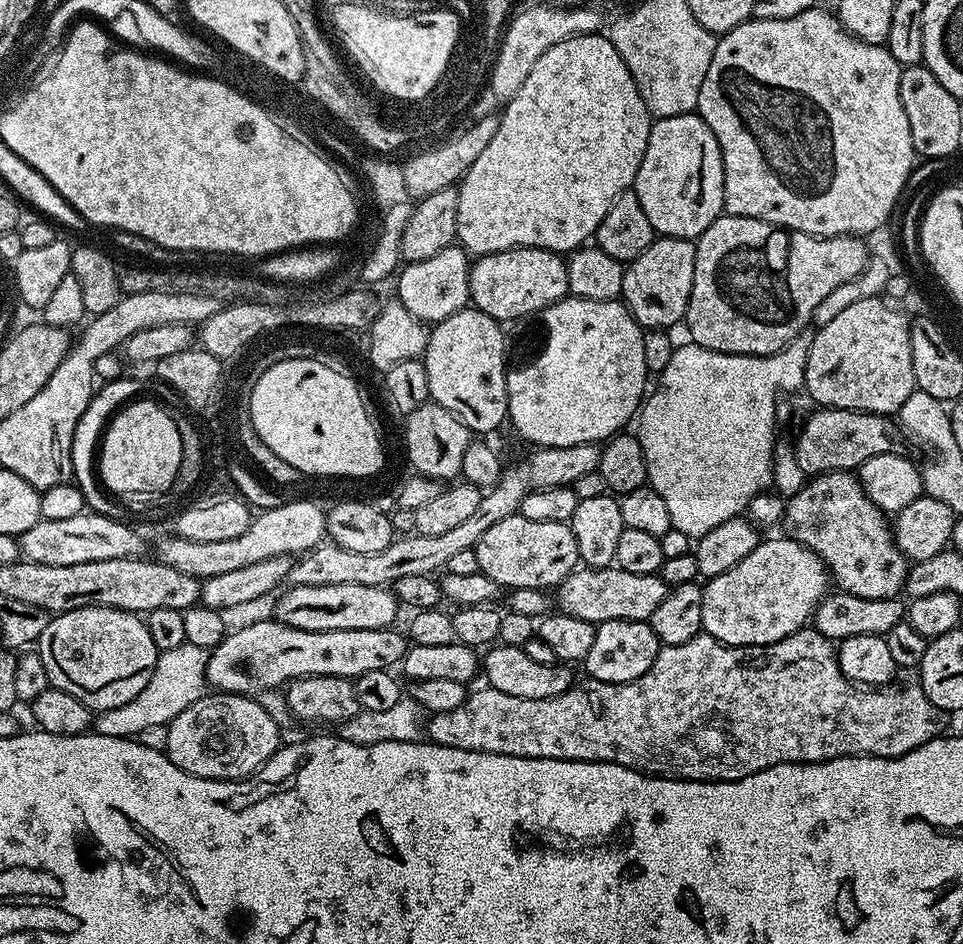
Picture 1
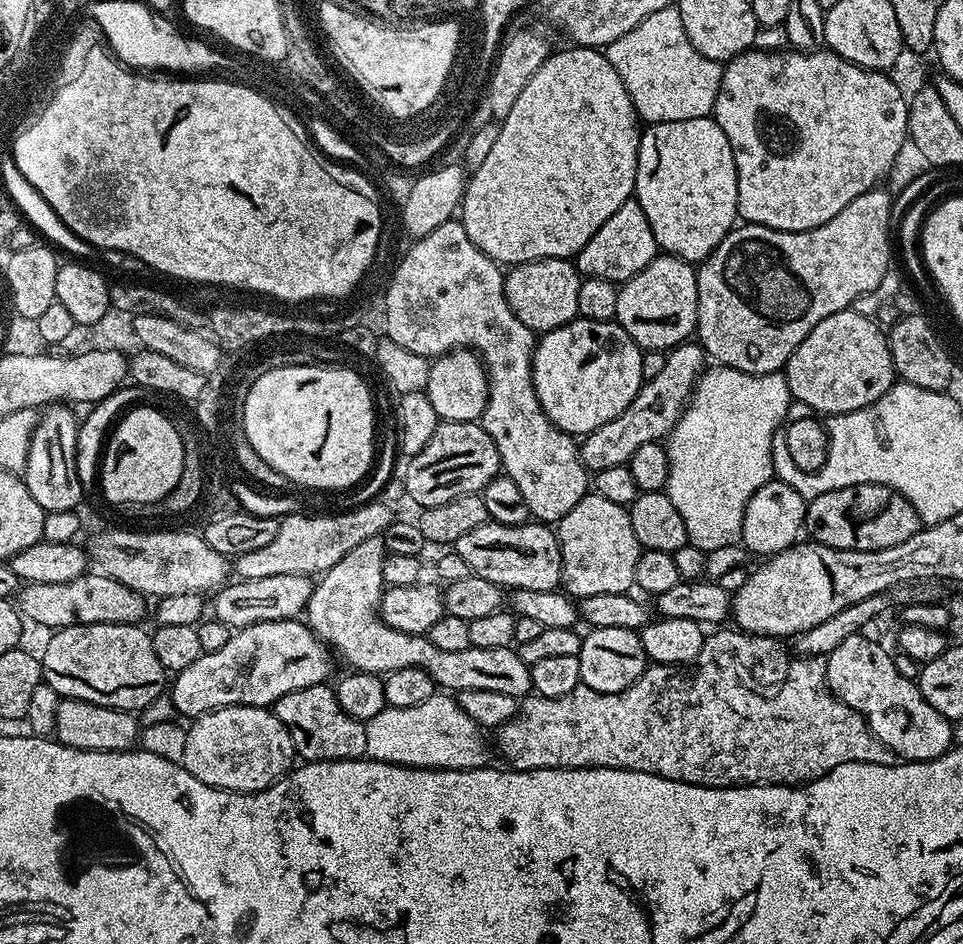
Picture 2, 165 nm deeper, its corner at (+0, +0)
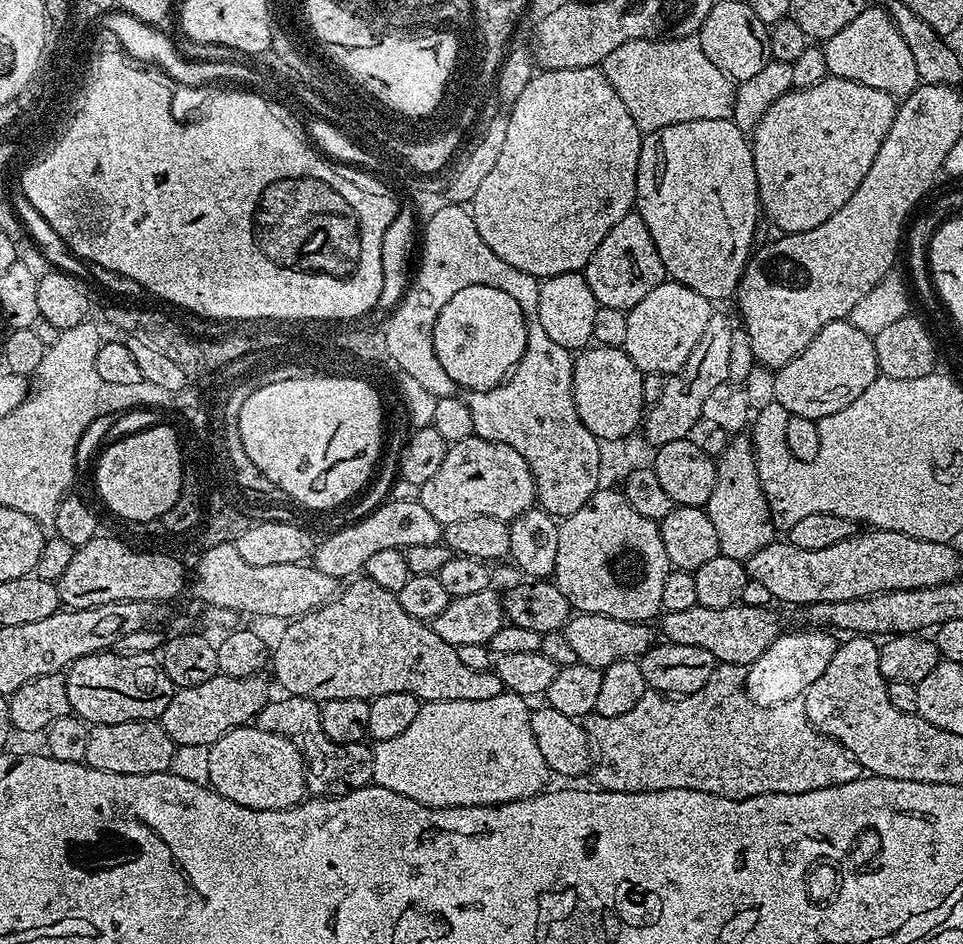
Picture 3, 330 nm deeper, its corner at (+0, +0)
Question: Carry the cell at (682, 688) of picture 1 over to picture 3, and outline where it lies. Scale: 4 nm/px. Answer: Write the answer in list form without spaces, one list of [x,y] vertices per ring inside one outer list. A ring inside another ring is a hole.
[[[717,663],[707,680],[699,688],[683,694],[665,694],[662,692],[645,691],[631,704],[625,712],[619,712],[617,716],[595,717],[596,721],[587,725],[586,731],[590,737],[590,748],[594,753],[594,767],[591,769],[591,783],[597,789],[605,792],[653,792],[662,788],[689,788],[690,790],[702,790],[715,796],[730,796],[733,798],[743,798],[746,796],[757,796],[763,792],[785,792],[786,794],[798,794],[799,792],[809,792],[818,790],[826,786],[834,786],[842,782],[857,779],[861,775],[862,769],[857,764],[855,758],[836,740],[831,740],[828,736],[823,736],[817,728],[809,724],[804,714],[803,707],[796,702],[785,702],[775,704],[767,708],[758,706],[749,698],[744,690],[745,673],[739,664]]]

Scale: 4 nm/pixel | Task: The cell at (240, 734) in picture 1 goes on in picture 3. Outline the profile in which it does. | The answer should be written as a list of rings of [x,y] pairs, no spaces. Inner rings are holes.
[[[237,726],[223,732],[207,745],[207,783],[222,798],[238,802],[238,806],[266,810],[288,808],[306,796],[304,757],[282,734],[259,726]]]

